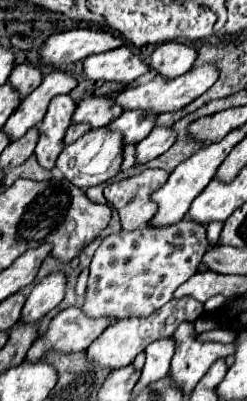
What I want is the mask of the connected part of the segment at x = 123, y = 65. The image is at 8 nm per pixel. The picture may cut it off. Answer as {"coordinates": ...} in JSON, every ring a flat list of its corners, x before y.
{"coordinates":[[126,45,84,59,84,75,92,81,132,83,148,69,150,67,144,61,140,61,140,57,132,55,130,47]]}

